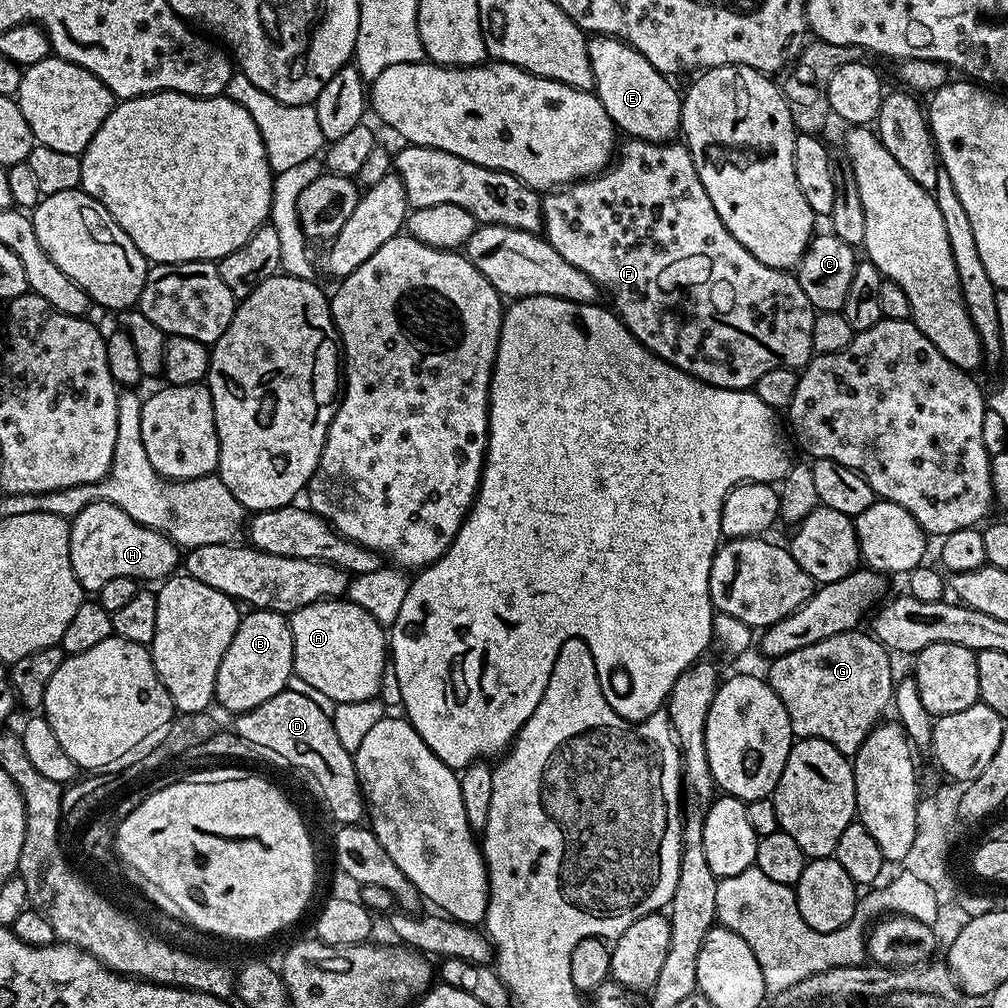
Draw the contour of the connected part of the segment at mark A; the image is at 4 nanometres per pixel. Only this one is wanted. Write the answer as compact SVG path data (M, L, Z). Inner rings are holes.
M347 599L320 601L289 615L294 642L293 673L332 701L344 704L375 699L388 668L385 627Z

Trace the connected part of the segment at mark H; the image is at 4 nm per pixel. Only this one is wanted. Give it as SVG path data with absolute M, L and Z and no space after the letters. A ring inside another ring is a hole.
M95 500L77 516L71 517L68 537L74 578L78 578L88 594L99 594L110 578L134 578L138 582L163 581L177 571L182 560L181 549L173 540L134 522L126 510L108 500Z

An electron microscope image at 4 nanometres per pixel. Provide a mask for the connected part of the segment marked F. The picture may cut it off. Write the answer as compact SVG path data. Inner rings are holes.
M628 138L619 145L614 159L603 172L589 176L586 180L577 180L575 184L565 184L562 188L549 191L542 200L542 214L544 239L566 258L572 266L578 266L584 274L590 274L594 282L602 289L606 296L612 299L611 307L620 321L630 330L630 334L643 348L649 348L654 355L662 358L668 364L673 364L678 370L706 382L710 386L719 388L751 389L770 370L779 368L803 369L804 365L812 359L812 331L816 312L810 298L802 294L802 286L798 286L795 275L782 268L771 268L766 262L758 262L730 230L718 218L718 210L714 210L714 202L710 202L710 194L702 186L698 178L698 170L694 170L694 158L688 152L687 144L683 142L665 142L655 144L649 140Z

